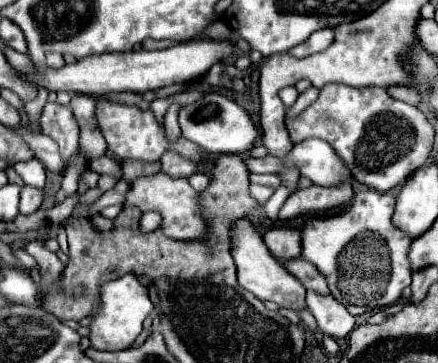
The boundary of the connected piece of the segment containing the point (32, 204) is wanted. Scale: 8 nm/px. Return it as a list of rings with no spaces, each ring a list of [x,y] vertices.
[[[25,186],[21,190],[21,204],[19,204],[19,212],[21,214],[33,214],[35,210],[39,210],[43,202],[43,190],[33,188],[33,186]]]

